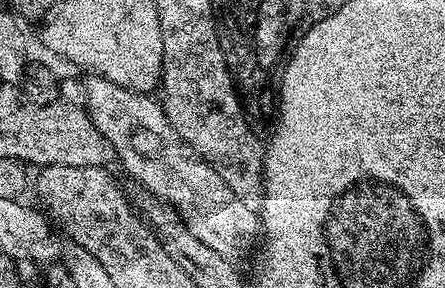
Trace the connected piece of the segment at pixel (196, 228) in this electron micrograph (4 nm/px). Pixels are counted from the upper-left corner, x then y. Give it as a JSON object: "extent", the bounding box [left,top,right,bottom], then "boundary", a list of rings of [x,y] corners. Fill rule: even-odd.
{"extent":[84,74,260,261],"boundary":[[[91,74],[89,78],[86,87],[84,83],[85,110],[96,125],[96,129],[100,129],[100,133],[104,133],[104,137],[112,145],[117,162],[119,164],[122,162],[123,169],[144,190],[151,191],[149,194],[153,198],[174,207],[184,225],[188,225],[196,239],[204,241],[208,249],[216,249],[216,253],[231,261],[238,261],[241,255],[248,254],[250,246],[260,239],[259,212],[248,209],[248,205],[244,205],[244,201],[240,201],[240,197],[236,197],[236,193],[232,193],[228,185],[224,185],[224,177],[220,177],[220,173],[216,173],[216,169],[212,169],[208,161],[201,159],[192,149],[192,145],[188,145],[184,137],[176,133],[176,129],[172,129],[161,102],[157,98],[153,99],[155,97],[153,94],[129,91],[108,81],[102,75]]]}

